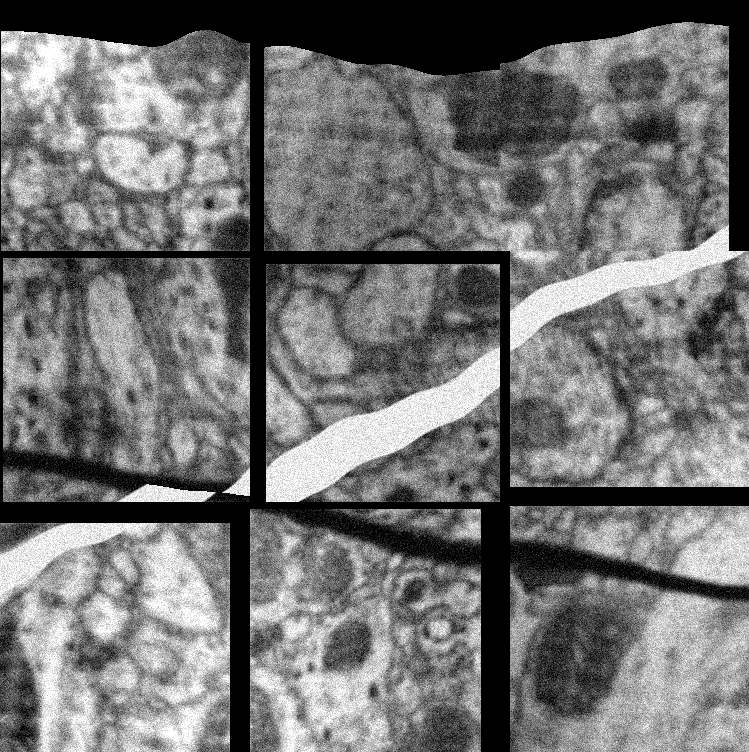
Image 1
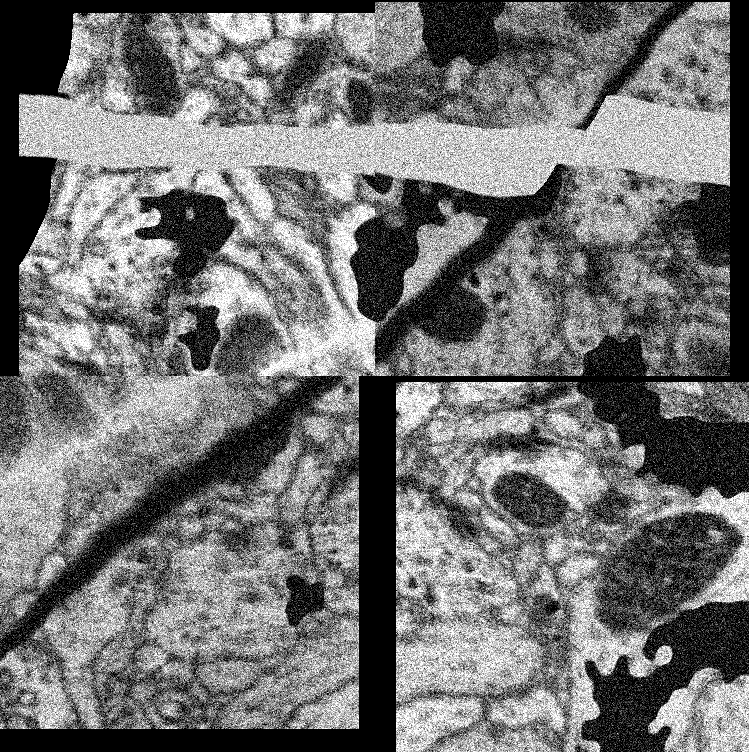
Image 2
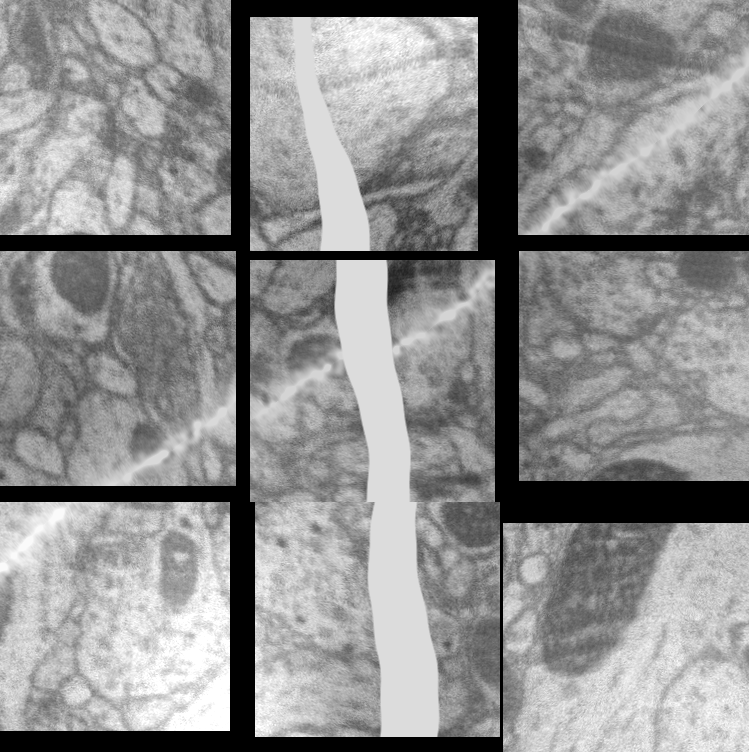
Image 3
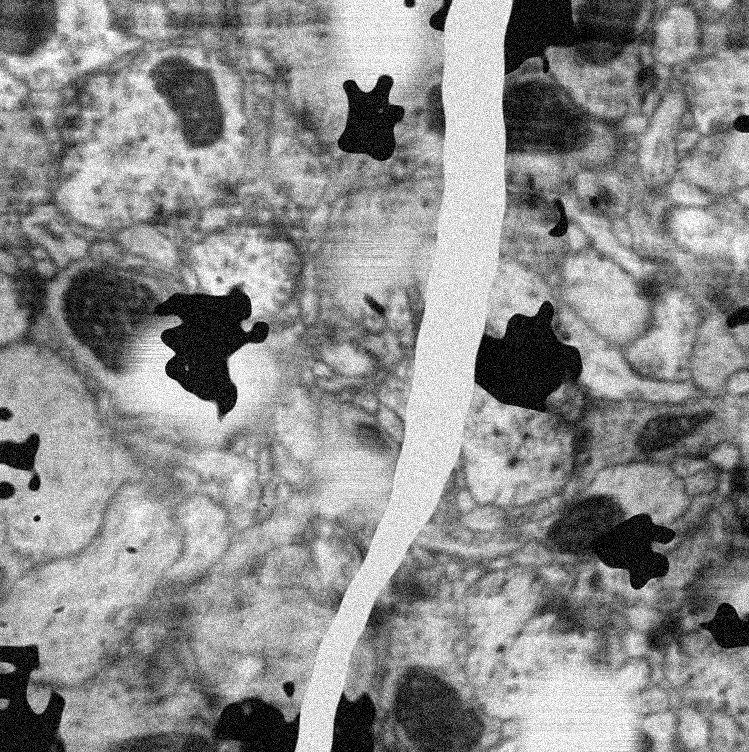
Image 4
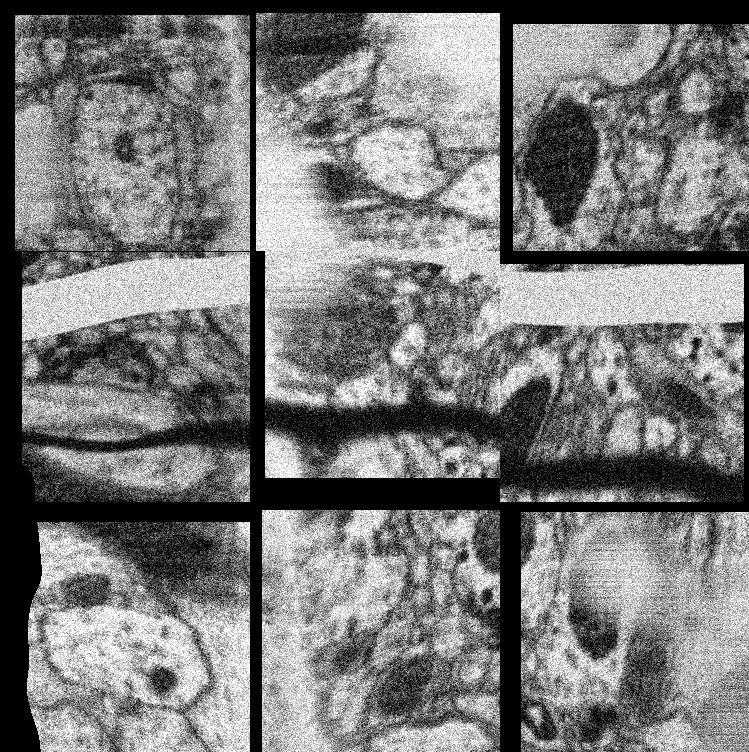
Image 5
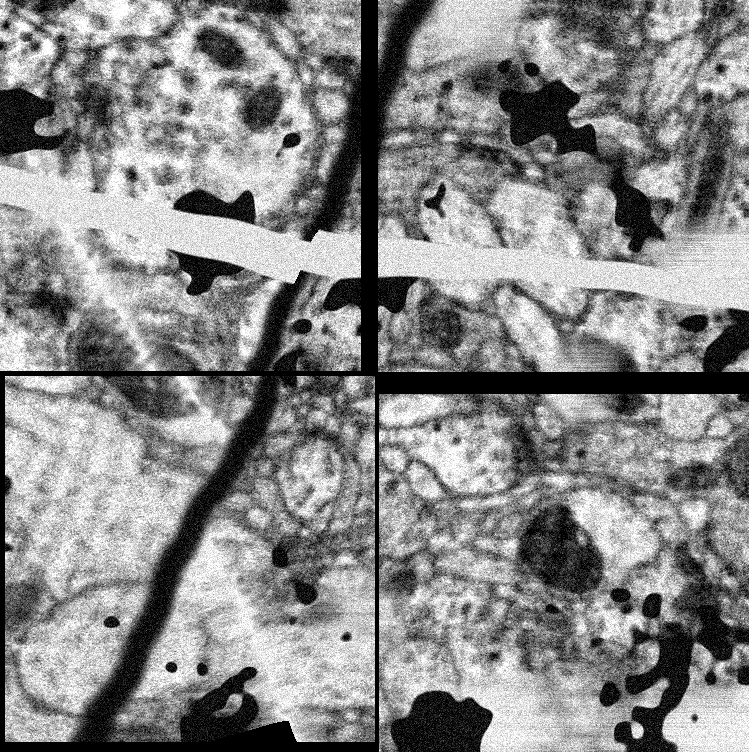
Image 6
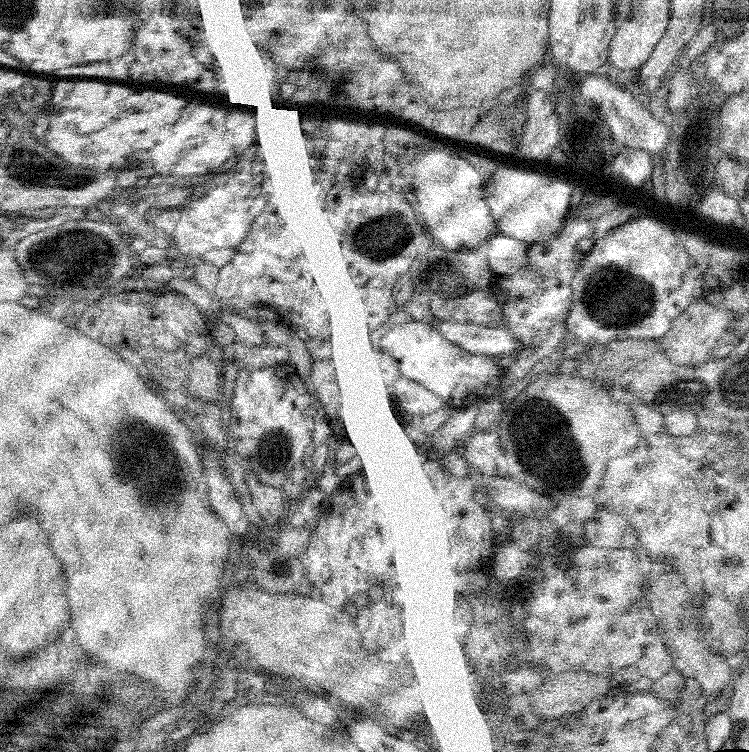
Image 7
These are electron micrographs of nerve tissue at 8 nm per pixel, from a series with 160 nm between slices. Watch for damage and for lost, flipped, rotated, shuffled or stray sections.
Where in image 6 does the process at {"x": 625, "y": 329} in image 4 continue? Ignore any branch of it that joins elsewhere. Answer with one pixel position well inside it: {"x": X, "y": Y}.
{"x": 540, "y": 231}

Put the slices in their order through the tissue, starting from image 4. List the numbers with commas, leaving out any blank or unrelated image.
4, 6, 7, 2, 3, 1, 5

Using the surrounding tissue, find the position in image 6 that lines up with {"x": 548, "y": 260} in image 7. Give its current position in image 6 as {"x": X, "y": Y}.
{"x": 538, "y": 307}

